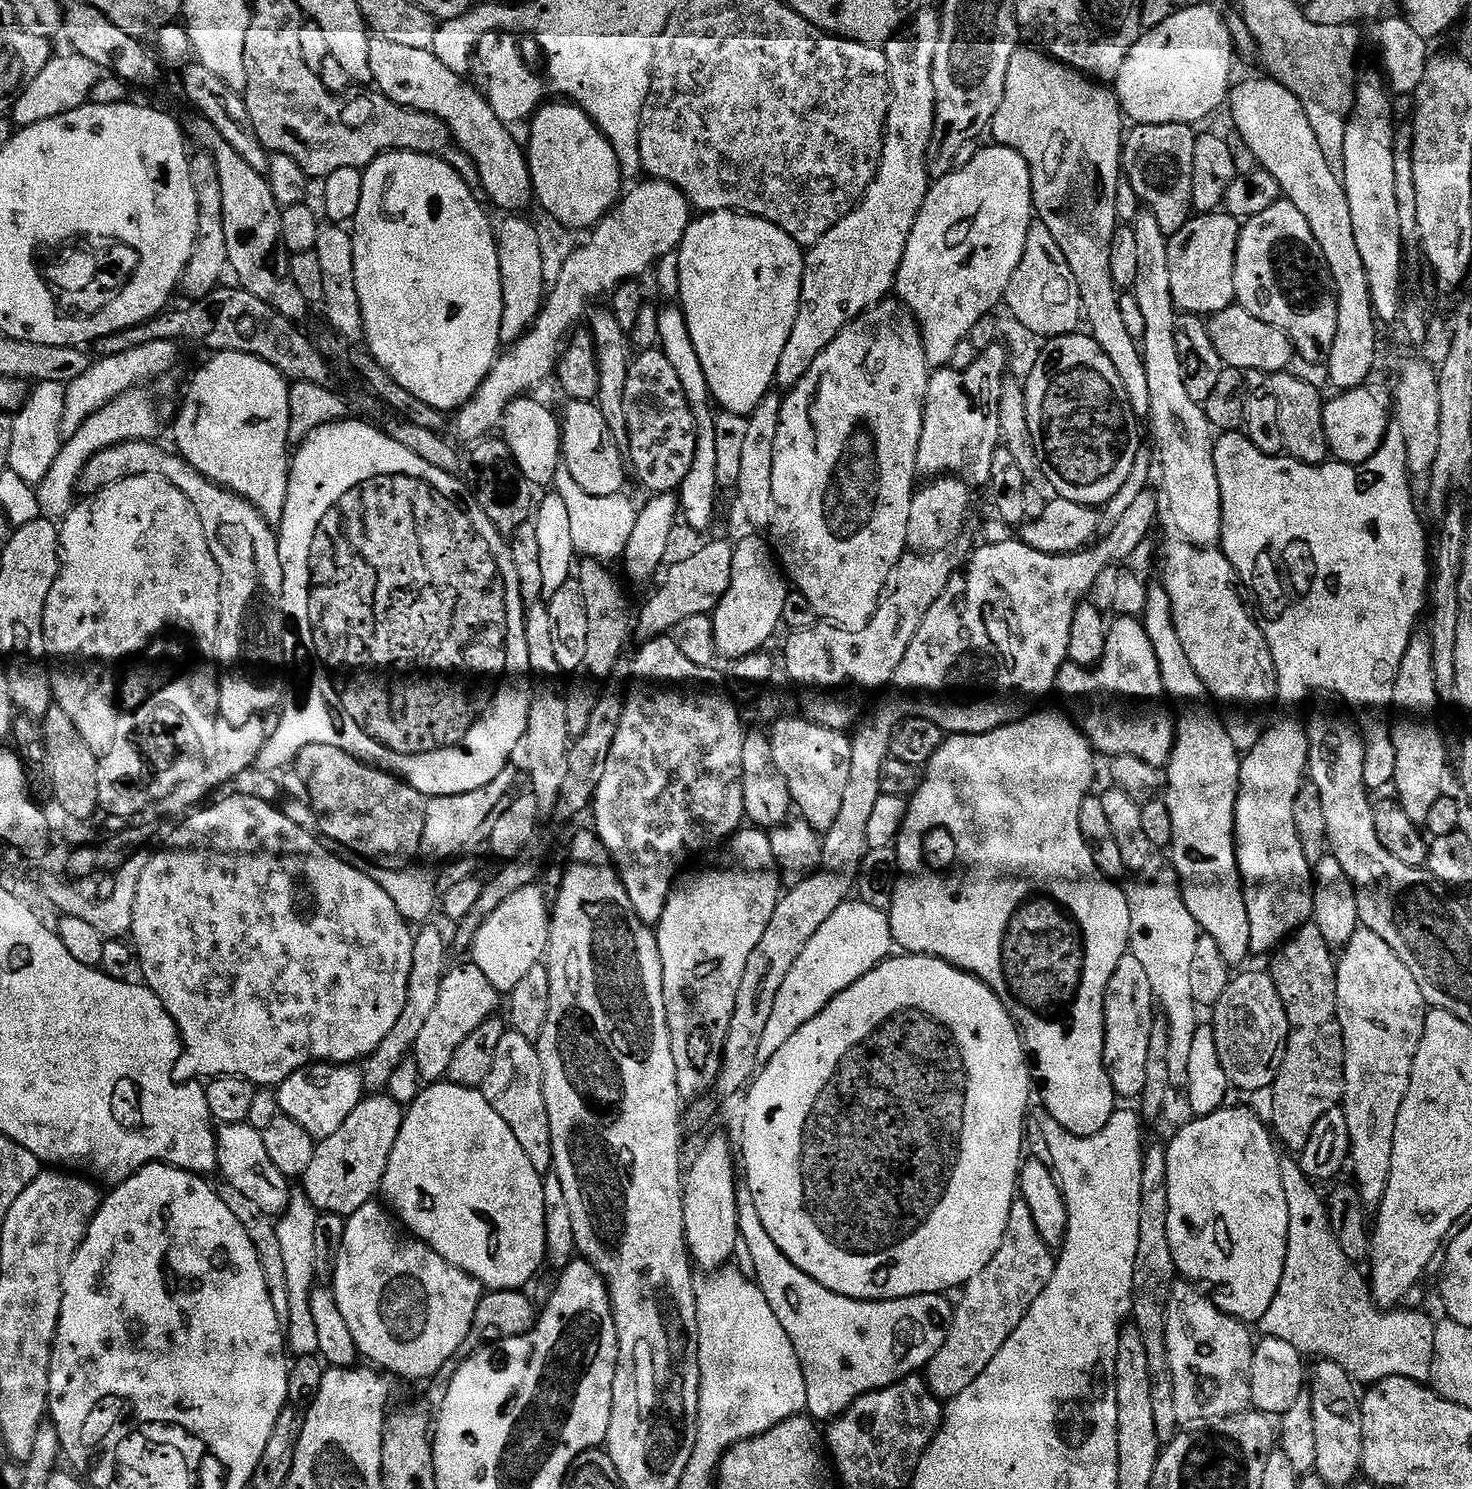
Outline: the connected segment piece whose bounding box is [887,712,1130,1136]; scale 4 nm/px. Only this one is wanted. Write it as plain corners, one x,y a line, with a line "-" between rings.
1036,712
1025,720
1020,719
1002,724
993,732
983,732
981,736
949,735
934,758
928,760
918,790
908,800
908,813
896,836
894,847
900,877
896,880
892,907
887,909
888,921
892,943
901,953
944,960
963,972
971,972
986,986
990,986
990,990
994,990
1020,1030
1025,1049
1034,1065
1034,1076
1039,1084
1038,1096
1045,1110
1070,1134
1093,1136
1102,1130
1102,1126
1106,1126
1106,1122
1110,1122
1113,1112
1118,1108
1118,1097
1104,1065
1104,995
1114,970
1118,970
1118,962
1122,962
1122,958
1130,952
1128,893
1123,887
1119,888
1119,883
1100,873
1078,826
1078,810
1082,810
1084,797
1093,791
1092,779
1096,776
1098,756
1091,742
1085,738
1071,715

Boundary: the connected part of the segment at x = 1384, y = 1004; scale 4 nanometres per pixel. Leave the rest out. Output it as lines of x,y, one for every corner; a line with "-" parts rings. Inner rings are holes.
1363,926
1357,928
1354,936
1350,938
1350,942
1339,953
1336,966
1336,985
1338,986
1338,1022
1342,1026
1342,1038
1344,1039
1344,1049
1346,1050
1342,1107
1346,1114
1346,1126
1348,1127
1350,1142
1352,1143
1350,1149
1350,1172
1352,1168
1353,1174
1356,1175
1354,1186
1360,1191
1360,1197
1365,1209
1376,1210
1379,1209
1382,1198
1386,1194
1386,1186
1390,1182
1390,1166
1394,1158
1394,1130
1398,1122
1398,1110
1402,1110
1402,1102
1406,1098
1406,1090
1410,1090
1414,1058
1416,1057
1418,1046
1422,1042
1424,1023
1428,1017
1429,1005
1424,1002
1424,995
1418,986
1418,982
1414,982
1414,974
1410,974
1410,970
1406,970
1406,962
1402,962
1402,958
1398,958
1398,954
1394,954
1394,950
1390,950
1390,946
1386,946
1386,942
1382,942
1382,938
1378,938
1378,934
1374,934

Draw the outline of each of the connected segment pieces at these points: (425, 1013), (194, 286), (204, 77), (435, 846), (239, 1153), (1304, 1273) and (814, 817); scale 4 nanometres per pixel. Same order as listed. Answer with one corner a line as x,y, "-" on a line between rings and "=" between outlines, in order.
431,926
421,927
414,936
414,966
410,966
410,986
406,994
406,1010
398,1017
398,1023
394,1030
386,1034
386,1038
374,1050
367,1060
363,1061
362,1068
367,1079
380,1086
387,1085
392,1071
397,1068
404,1059
413,1051
415,1042
422,1026
429,1021
430,1013
438,1006
438,994
442,990
442,982
446,973
444,959
448,956
448,948
444,945
444,936
436,928
=
200,150
189,159
190,178
194,182
194,194
198,198
198,238
196,239
196,249
190,258
190,262
184,271
184,279
182,281
182,292
189,296
189,301
198,301
204,296
208,296
211,292
221,287
224,272
229,271
228,251
226,250
226,226
222,218
222,185
218,182
218,166
214,162
214,158
209,152
=
199,62
185,63
182,71
184,71
184,96
200,111
197,113
213,124
222,134
222,138
230,142
230,146
234,146
234,150
244,162
254,166
254,170
267,173
270,153
262,146
254,130
254,122
250,122
250,110
246,110
243,95
232,90
226,82
222,82
222,79
218,78
213,71
208,70
=
509,766
489,782
482,790
474,790
470,794
454,794
453,796
434,796
426,806
426,826
422,826
422,846
420,856
428,860
447,862
463,853
466,841
477,832
478,826
488,815
495,813
501,807
500,799
512,788
516,780
515,767
=
247,1122
226,1124
216,1134
216,1166
223,1183
234,1186
245,1198
250,1198
267,1216
276,1218
286,1210
290,1195
289,1177
284,1176
266,1154
264,1133
=
1295,1159
1280,1161
1282,1191
1286,1194
1286,1207
1290,1210
1290,1230
1286,1246
1286,1266
1282,1270
1282,1282
1270,1310
1259,1320
1258,1328
1264,1336
1273,1336
1282,1342
1290,1342
1294,1350
1305,1357
1333,1360
1353,1382
1360,1386
1371,1386
1386,1378
1410,1378
1421,1382
1431,1381
1434,1362
1434,1334
1437,1321
1431,1320
1424,1310
1413,1310
1397,1306
1381,1310
1372,1299
1372,1290
1367,1279
1348,1280
1350,1261
1342,1254
1338,1238
1334,1238
1332,1224
1328,1220
1328,1205
1315,1183
1308,1179
=
785,715
771,726
772,753
778,770
786,778
795,811
821,834
828,832
842,811
842,793
850,782
852,741
839,728
827,728
813,720

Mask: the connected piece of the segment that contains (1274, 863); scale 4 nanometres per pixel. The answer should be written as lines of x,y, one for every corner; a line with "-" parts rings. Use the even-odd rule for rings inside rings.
1280,720
1276,725
1265,727
1260,741
1247,749
1240,761
1240,789
1236,799
1236,861
1240,867
1240,881
1244,884
1244,901
1250,914
1250,946
1252,952
1271,953
1280,947
1293,932
1312,920
1312,889
1314,868
1302,854
1302,842
1298,842
1298,830
1294,826
1294,798
1298,781
1308,767
1307,743
1303,741
1306,728
1296,720

